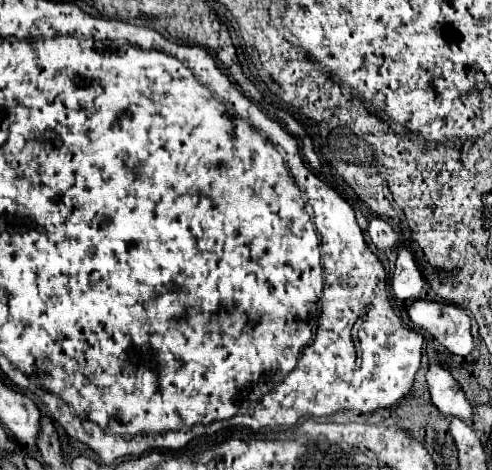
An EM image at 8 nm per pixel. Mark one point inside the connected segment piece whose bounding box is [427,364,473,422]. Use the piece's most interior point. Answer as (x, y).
(446, 393)

